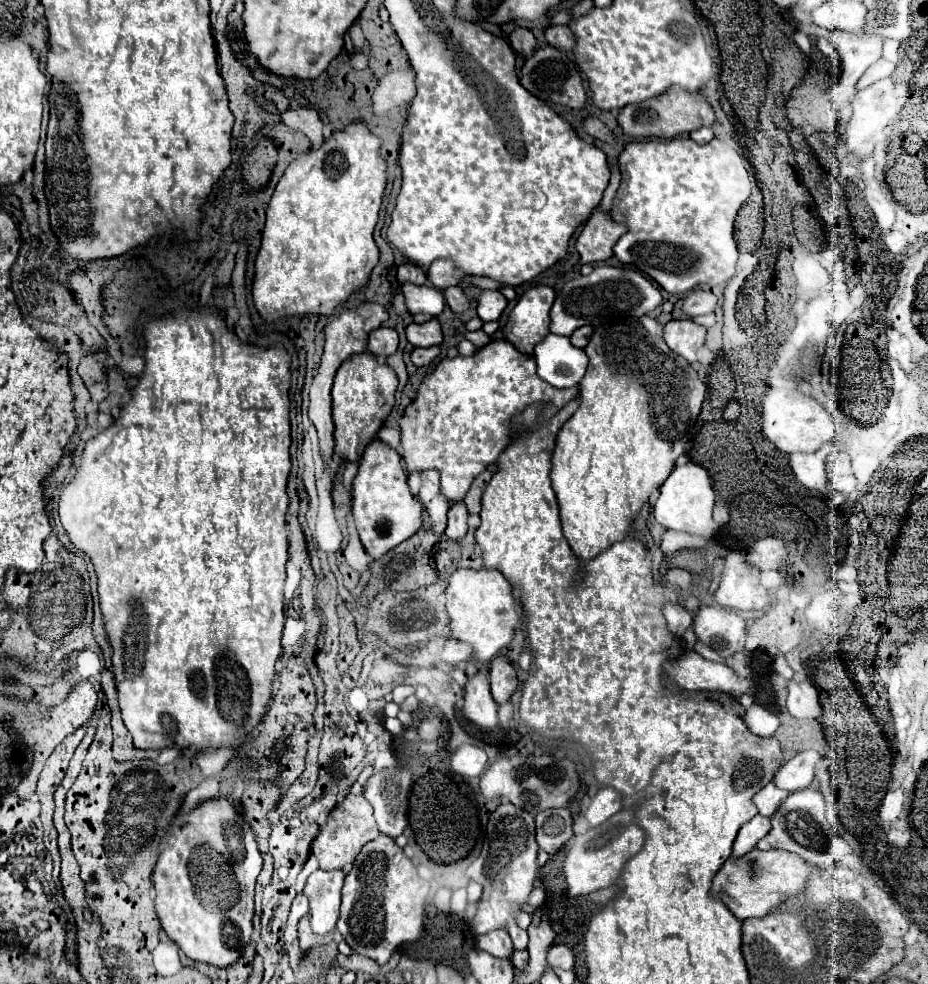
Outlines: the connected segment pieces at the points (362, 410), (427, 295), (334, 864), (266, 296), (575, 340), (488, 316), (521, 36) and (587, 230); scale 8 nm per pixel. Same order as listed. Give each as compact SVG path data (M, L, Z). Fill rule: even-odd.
M370 352L354 354L338 368L336 380L332 386L332 404L334 404L334 440L336 440L336 454L344 460L358 462L364 448L370 444L370 440L378 434L384 420L388 418L392 406L394 406L394 392L398 386L396 372L380 364L378 358Z
M404 284L402 294L406 298L406 306L410 314L430 314L436 318L446 306L444 294L440 290L434 290L432 286Z
M348 794L344 798L344 802L330 812L326 824L320 826L320 832L312 842L312 854L318 858L318 866L322 870L338 870L338 868L352 864L354 858L358 856L360 848L366 842L374 840L378 834L380 832L376 828L372 808L366 802L366 798L362 794Z
M350 122L348 126L344 126L342 130L336 130L320 148L312 148L304 154L300 154L294 162L288 164L284 176L280 178L276 190L274 190L274 196L268 204L268 210L266 210L266 226L264 226L264 232L262 232L262 246L260 246L260 252L256 256L256 276L254 276L254 286L252 286L252 296L254 296L254 306L256 310L266 318L266 320L276 320L280 316L290 316L290 314L300 314L300 316L306 316L306 314L318 314L318 316L328 316L334 312L334 308L342 302L348 300L348 296L364 286L368 282L368 276L372 272L372 268L376 266L378 258L380 258L380 252L378 252L378 246L372 238L372 232L374 232L374 226L378 222L378 212L380 212L380 206L382 206L382 194L384 194L384 188L386 188L386 162L384 158L380 156L380 146L382 146L382 140L370 132L370 128L364 124L364 122Z
M582 326L582 328L578 328L578 330L570 336L570 342L572 342L572 346L576 346L576 348L586 348L590 336L592 336L592 328L590 328L590 326Z
M482 290L478 294L478 316L482 322L490 322L490 320L498 320L500 314L506 308L506 298L496 292L496 290Z
M516 28L516 30L510 34L510 46L512 46L514 52L522 54L524 58L528 58L528 56L534 52L536 38L534 38L534 34L532 34L528 28Z
M596 210L576 240L582 262L598 262L612 256L612 246L626 232L626 226L614 224L608 214Z

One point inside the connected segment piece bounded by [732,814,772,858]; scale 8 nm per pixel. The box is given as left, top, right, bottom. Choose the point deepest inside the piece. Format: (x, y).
(759, 826)

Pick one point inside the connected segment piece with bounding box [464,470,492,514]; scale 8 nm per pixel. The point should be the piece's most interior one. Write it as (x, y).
(472, 500)

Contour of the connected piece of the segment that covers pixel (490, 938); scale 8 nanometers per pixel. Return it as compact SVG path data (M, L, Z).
M498 928L498 930L492 930L488 934L478 936L478 948L486 950L498 958L510 958L510 954L514 950L510 934L504 928Z

